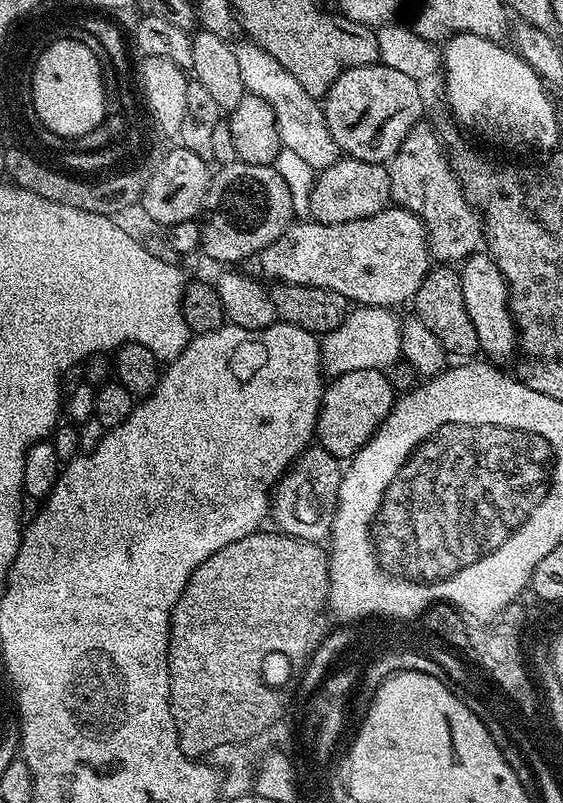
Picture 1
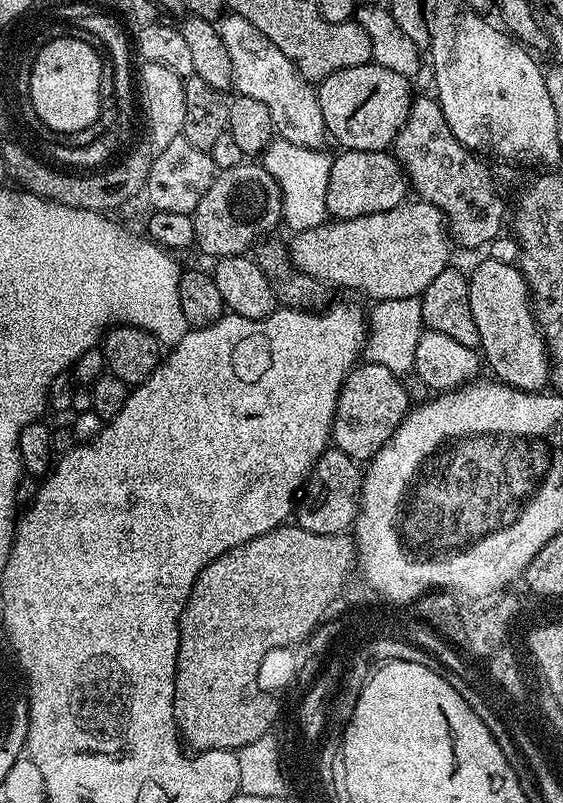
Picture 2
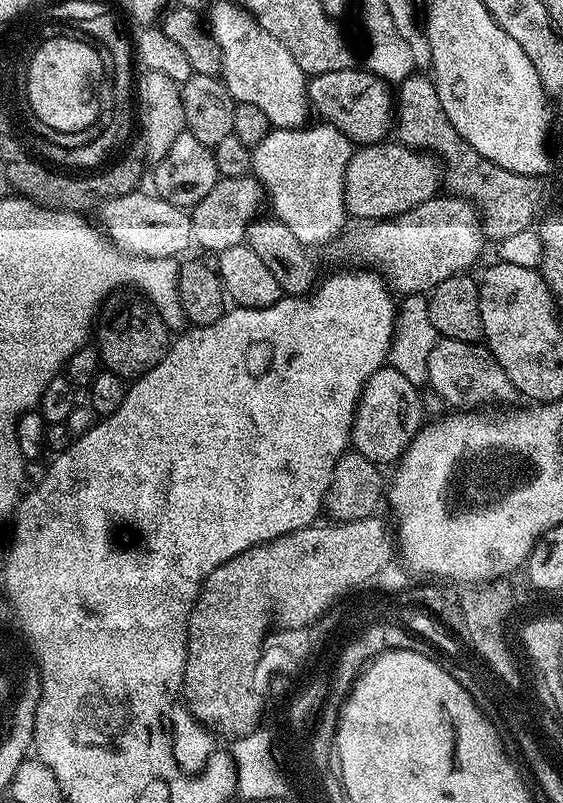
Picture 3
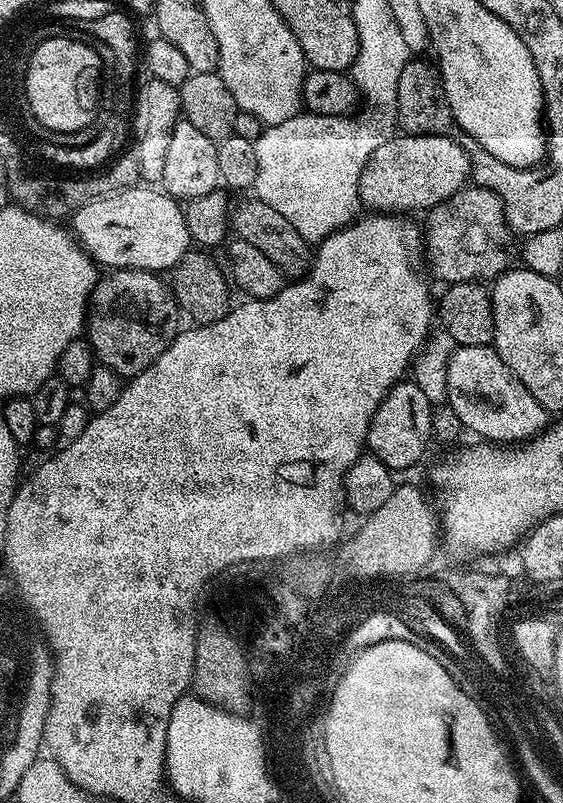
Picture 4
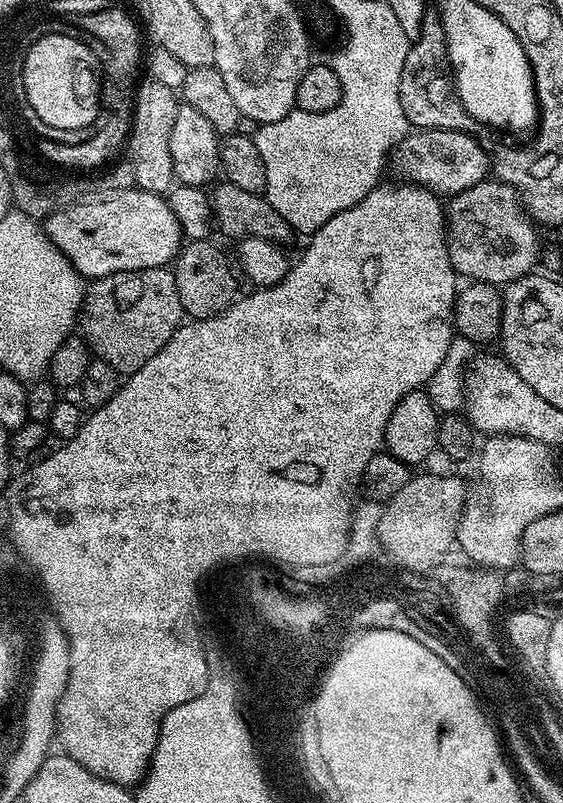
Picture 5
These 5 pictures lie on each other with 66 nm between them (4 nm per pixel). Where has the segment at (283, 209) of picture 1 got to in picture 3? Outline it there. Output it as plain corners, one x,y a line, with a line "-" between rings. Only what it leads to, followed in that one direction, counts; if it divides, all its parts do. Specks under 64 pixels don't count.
226,176
221,178
198,202
192,213
192,238
197,245
201,244
206,251
219,254
222,250
230,250
230,246
245,243
248,228
253,220
261,215
260,207
266,204
266,193
255,176

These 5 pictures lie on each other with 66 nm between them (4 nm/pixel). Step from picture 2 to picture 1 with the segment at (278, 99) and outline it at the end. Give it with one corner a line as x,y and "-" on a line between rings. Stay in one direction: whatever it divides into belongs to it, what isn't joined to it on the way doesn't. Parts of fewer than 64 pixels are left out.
251,42
235,45
238,66
242,70
242,82
251,95
266,98
274,110
274,118
278,122
278,134
283,147
294,150
302,162
306,162
314,170
323,170
334,166
336,160
341,159
340,147
334,142
330,130
326,126
324,109
318,103
317,97
306,94
302,90
302,82
278,62
262,50
262,46

